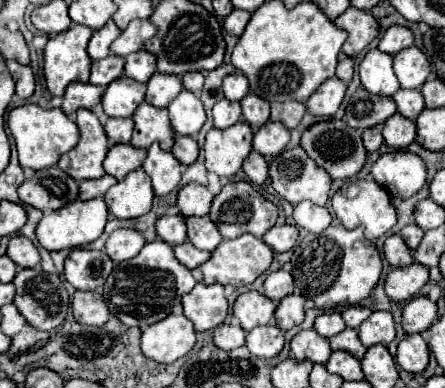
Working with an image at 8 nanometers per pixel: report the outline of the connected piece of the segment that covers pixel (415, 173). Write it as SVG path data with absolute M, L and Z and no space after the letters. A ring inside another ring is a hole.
M396 150L382 154L372 166L372 178L384 186L392 198L410 198L426 184L426 164L420 156Z

